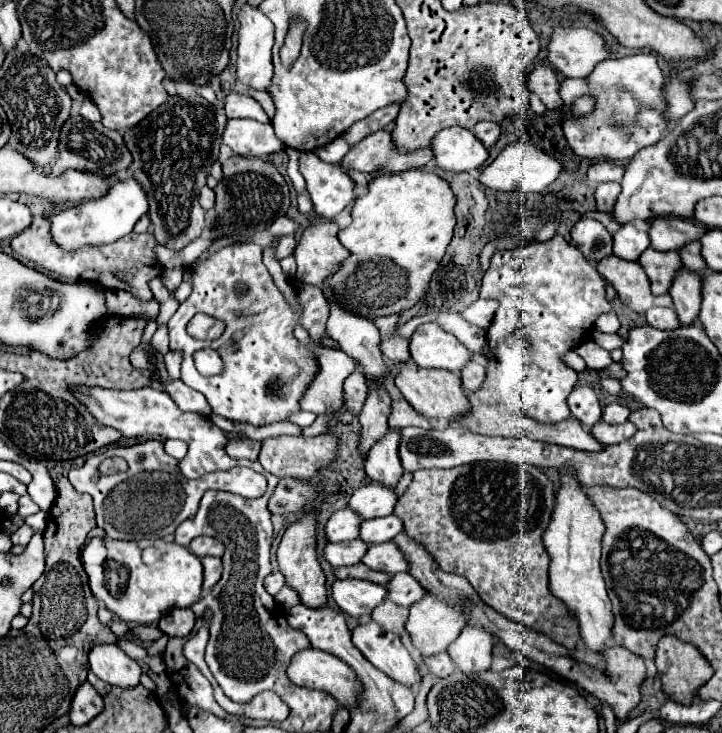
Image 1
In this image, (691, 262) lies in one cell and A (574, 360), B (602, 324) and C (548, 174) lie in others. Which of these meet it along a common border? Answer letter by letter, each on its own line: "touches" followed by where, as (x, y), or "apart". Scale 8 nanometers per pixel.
A: apart
B: apart
C: apart

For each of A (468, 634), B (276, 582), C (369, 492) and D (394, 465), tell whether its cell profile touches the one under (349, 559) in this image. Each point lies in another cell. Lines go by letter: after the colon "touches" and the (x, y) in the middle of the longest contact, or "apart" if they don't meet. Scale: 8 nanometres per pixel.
A: apart
B: apart
C: apart
D: apart

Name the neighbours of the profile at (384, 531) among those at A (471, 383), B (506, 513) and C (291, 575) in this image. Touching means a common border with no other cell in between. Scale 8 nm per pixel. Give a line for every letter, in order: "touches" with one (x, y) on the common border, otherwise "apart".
A: apart
B: touches (400, 519)
C: apart

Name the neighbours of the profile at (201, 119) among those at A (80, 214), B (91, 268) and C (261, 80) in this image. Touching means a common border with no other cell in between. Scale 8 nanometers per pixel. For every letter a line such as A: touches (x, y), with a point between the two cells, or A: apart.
A: touches (143, 190)
B: touches (154, 237)
C: apart

